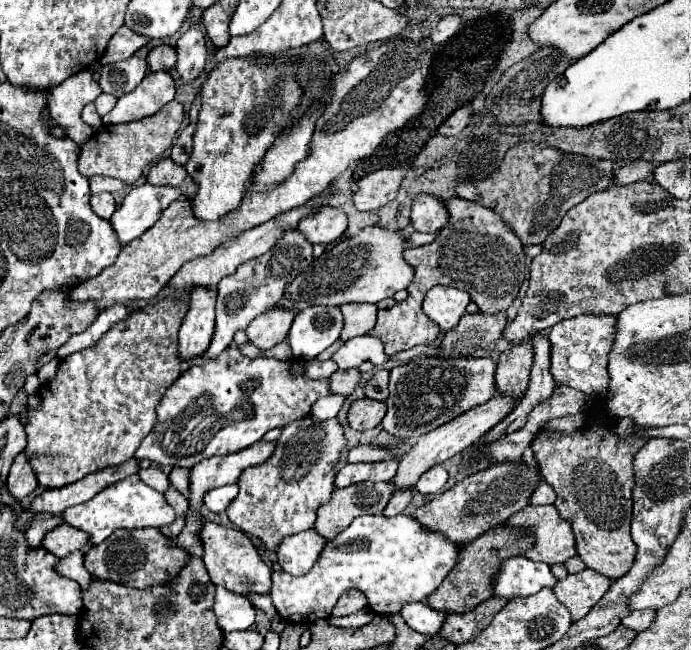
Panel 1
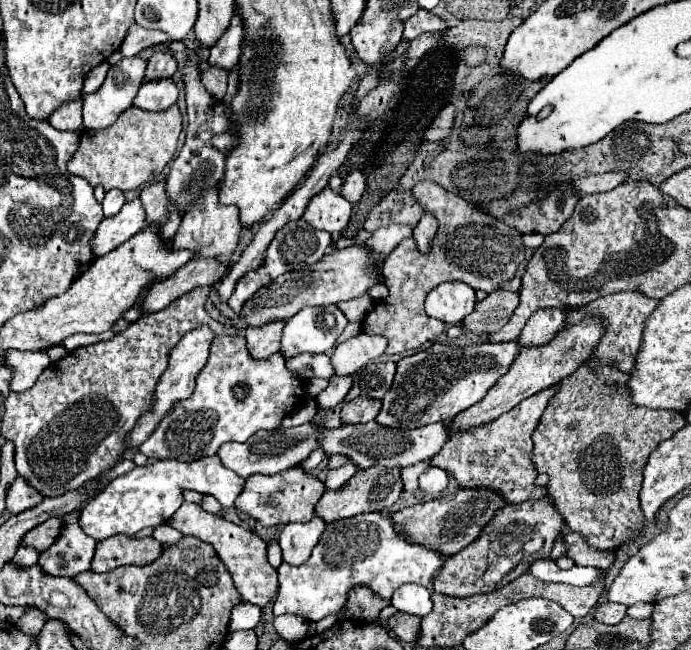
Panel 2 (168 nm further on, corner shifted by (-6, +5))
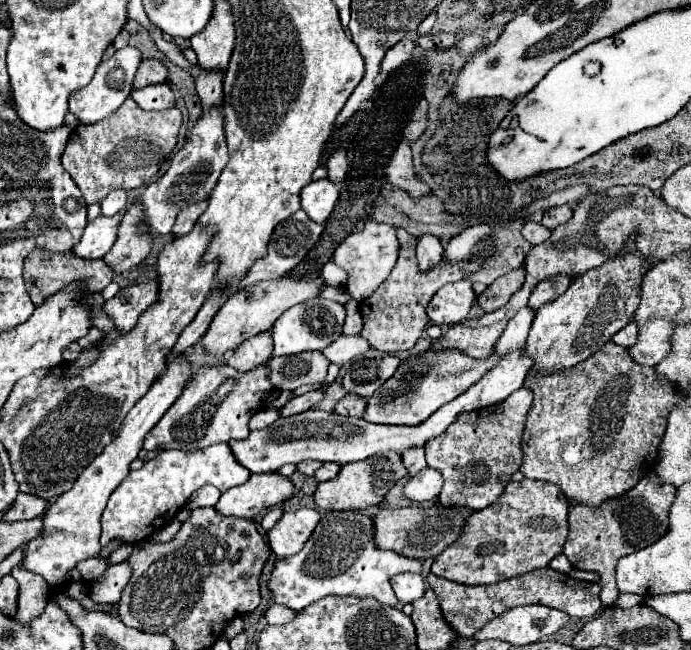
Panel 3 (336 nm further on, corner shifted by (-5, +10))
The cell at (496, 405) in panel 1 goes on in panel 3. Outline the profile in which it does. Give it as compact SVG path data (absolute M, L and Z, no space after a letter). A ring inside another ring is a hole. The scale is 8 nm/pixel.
M633 236L627 242L627 254L623 258L613 258L593 272L581 274L571 282L567 292L557 300L541 306L529 330L525 344L527 356L533 360L531 370L535 374L561 372L563 368L573 368L575 364L593 356L615 332L625 328L639 300L641 276L649 270L643 266L645 258L635 250Z

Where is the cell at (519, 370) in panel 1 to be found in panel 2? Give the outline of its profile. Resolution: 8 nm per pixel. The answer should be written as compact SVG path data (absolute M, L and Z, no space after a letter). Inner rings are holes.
M538 309L526 321L522 333L520 333L520 345L522 347L532 347L532 345L544 345L548 343L554 333L564 325L566 319L566 309Z

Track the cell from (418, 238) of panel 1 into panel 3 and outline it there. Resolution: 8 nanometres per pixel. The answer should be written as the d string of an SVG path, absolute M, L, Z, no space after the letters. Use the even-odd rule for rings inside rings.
M365 222L361 232L353 232L349 234L339 248L333 254L333 262L337 266L341 266L343 270L347 270L349 274L349 282L345 286L345 290L357 300L365 300L367 296L371 296L379 284L389 276L391 268L397 262L397 250L399 250L399 242L397 242L397 228L391 224L383 224L383 222Z

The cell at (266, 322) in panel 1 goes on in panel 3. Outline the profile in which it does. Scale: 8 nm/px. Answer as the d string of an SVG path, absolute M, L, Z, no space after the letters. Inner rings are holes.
M261 332L257 336L251 336L243 344L239 344L235 350L231 350L225 356L225 362L245 372L267 362L271 358L271 352L273 352L273 336L271 332Z

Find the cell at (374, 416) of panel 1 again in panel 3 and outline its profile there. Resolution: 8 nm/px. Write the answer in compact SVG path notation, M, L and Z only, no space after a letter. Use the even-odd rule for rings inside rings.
M347 394L345 398L341 398L335 406L335 412L341 414L341 416L355 416L355 418L361 418L365 414L365 408L367 408L367 400L357 396L357 394Z

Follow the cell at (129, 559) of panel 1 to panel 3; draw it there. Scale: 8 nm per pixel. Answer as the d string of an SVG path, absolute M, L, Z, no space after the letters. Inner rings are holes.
M95 556L95 558L89 558L89 560L83 560L81 564L77 564L77 570L81 572L81 576L91 582L91 580L97 580L105 568L111 566L111 560L109 556Z

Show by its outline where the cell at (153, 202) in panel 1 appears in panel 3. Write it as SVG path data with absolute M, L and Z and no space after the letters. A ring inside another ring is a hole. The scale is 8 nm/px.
M125 210L115 216L99 216L87 224L77 248L73 252L81 258L103 258L117 240L117 230L123 220Z

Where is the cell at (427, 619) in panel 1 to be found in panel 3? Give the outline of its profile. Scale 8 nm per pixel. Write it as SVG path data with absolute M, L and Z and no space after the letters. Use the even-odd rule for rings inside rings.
M397 574L393 578L393 590L401 604L411 604L425 594L425 580L419 574Z

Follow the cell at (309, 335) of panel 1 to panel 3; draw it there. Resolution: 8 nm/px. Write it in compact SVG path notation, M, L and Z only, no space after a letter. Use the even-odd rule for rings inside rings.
M313 298L301 302L283 312L283 316L271 328L275 342L273 356L289 356L305 350L325 350L333 340L337 340L337 336L341 336L343 322L345 322L345 308L337 302L325 298Z

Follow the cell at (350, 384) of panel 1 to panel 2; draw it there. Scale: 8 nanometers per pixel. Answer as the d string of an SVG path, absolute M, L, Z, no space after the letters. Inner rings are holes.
M332 377L330 385L316 397L316 407L318 409L332 409L338 403L342 403L342 399L346 397L346 393L352 387L352 377Z

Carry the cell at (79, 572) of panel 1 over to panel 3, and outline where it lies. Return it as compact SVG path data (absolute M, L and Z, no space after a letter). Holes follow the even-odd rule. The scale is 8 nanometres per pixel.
M187 352L175 356L169 360L165 372L153 382L149 392L133 406L133 410L125 416L119 432L113 436L113 440L103 448L103 452L81 472L77 482L65 496L59 496L57 502L45 512L43 516L43 530L41 536L29 542L25 548L23 564L29 568L29 572L43 576L49 584L61 584L65 582L65 576L69 570L73 570L79 562L93 558L101 552L99 534L101 534L101 512L105 510L105 504L111 496L111 492L121 484L121 480L129 474L129 464L137 458L139 450L143 448L145 434L161 420L161 416L175 404L175 400L181 396L185 384L191 378L191 362L187 360Z

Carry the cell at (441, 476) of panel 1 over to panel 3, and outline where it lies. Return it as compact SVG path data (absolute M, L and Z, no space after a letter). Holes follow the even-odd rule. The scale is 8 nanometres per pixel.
M427 466L405 484L405 496L413 502L427 502L439 496L441 486L443 486L441 472Z

